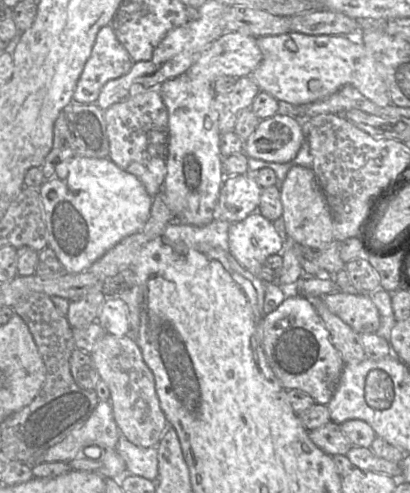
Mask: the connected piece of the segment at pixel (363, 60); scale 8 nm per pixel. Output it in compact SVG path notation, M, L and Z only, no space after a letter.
M289 32L257 37L257 44L262 61L250 76L260 91L270 94L284 107L304 107L324 100L345 85L352 85L379 107L391 104L387 87L377 70L377 62L362 43L354 43L346 36Z

